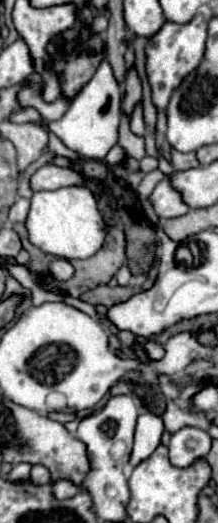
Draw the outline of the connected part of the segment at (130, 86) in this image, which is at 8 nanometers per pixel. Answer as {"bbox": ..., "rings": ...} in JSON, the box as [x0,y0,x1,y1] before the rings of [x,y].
{"bbox":[122,67,142,113],"rings":[[[132,67],[132,69],[128,71],[128,77],[126,77],[126,97],[124,97],[124,101],[122,101],[122,109],[124,109],[126,113],[132,113],[134,105],[140,101],[140,97],[142,97],[142,81],[140,81],[140,77],[138,77],[136,67]]]}

